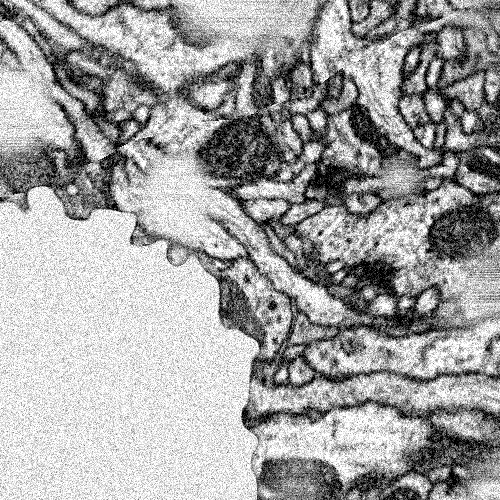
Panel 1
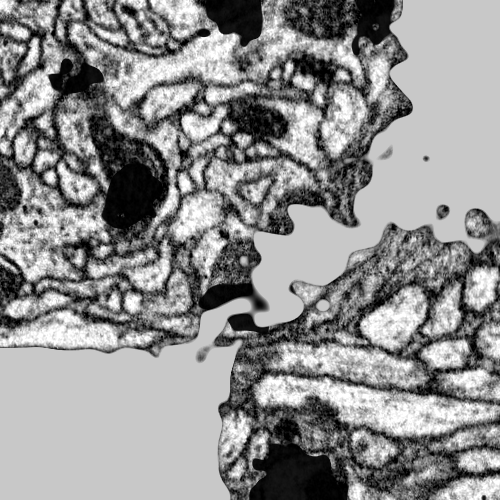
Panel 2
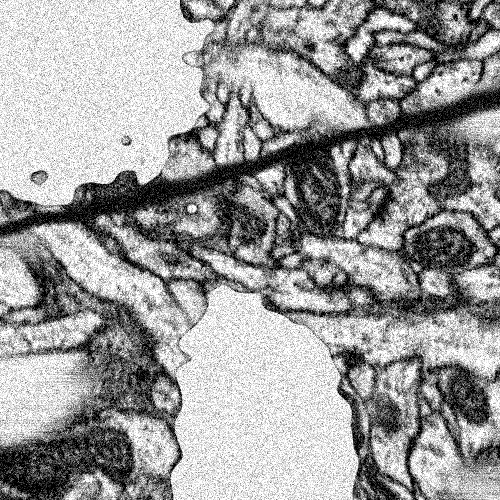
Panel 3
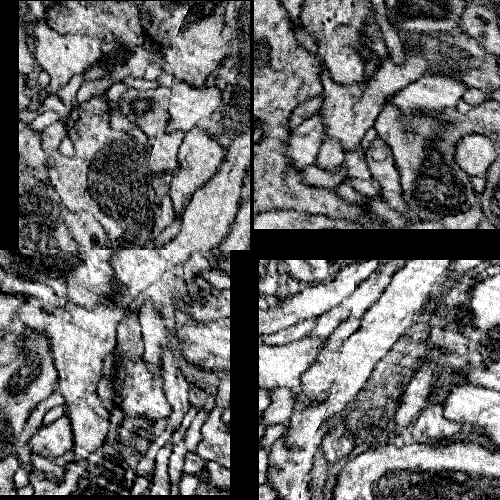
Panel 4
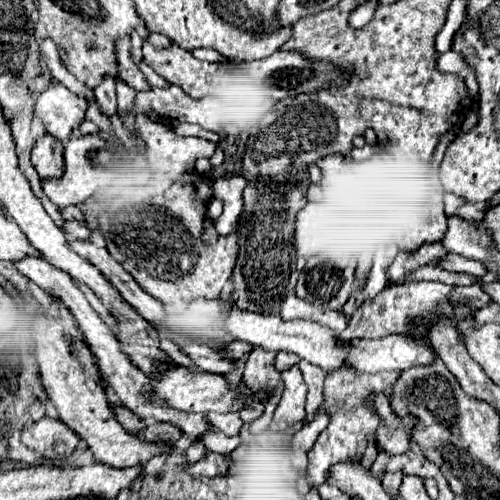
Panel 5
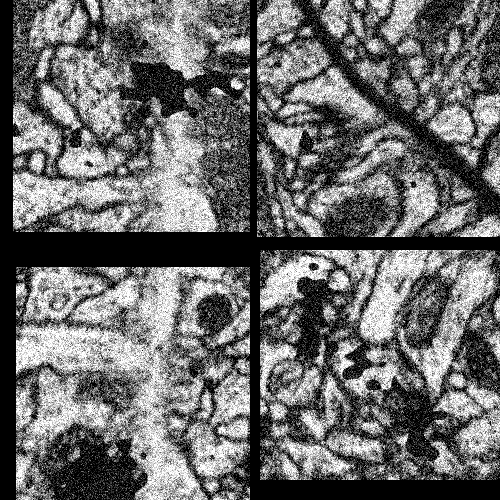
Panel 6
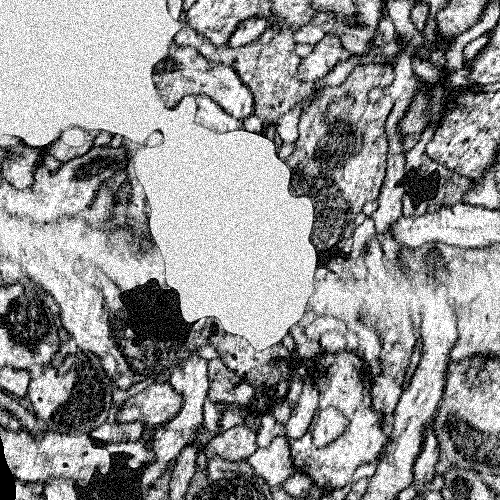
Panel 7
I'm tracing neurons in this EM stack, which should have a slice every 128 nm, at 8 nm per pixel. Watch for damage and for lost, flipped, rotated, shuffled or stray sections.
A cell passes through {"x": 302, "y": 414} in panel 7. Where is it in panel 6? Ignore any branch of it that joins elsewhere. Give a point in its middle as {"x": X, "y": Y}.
{"x": 278, "y": 411}

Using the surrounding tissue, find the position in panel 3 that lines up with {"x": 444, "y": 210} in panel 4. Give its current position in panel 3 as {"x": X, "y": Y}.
{"x": 319, "y": 232}

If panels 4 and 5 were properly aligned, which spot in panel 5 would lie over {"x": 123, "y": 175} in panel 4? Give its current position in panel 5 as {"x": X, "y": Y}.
{"x": 150, "y": 237}

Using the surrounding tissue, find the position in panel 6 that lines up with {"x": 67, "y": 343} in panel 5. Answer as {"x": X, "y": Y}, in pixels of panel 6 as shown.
{"x": 426, "y": 329}

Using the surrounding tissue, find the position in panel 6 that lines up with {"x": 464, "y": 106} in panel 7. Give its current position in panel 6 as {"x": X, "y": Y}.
{"x": 101, "y": 69}

